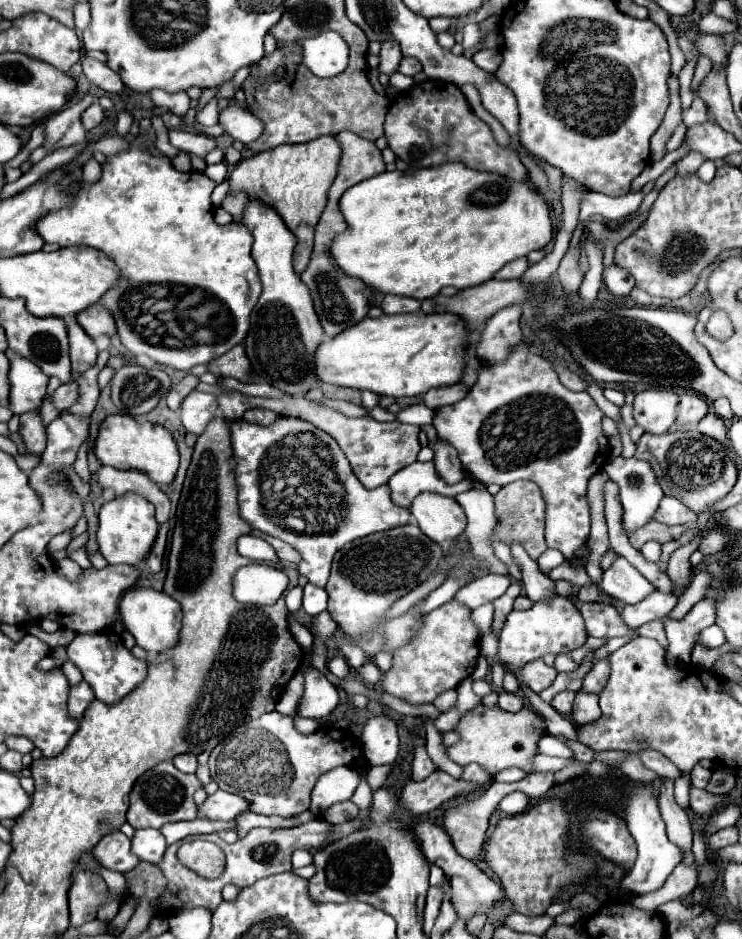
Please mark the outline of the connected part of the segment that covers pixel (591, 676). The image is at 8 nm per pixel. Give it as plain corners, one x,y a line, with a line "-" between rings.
609,656
601,658
601,660
593,666
593,670
585,676
585,680
583,680
583,690
585,690
585,692
595,692
595,694
599,694
599,692
603,690
603,686
607,684
607,680
609,680

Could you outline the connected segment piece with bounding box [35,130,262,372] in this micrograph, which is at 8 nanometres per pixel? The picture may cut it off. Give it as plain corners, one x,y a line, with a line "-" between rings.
149,130
143,138
137,138
127,152
121,152
117,156
107,156
107,164
103,164
101,180
97,184
81,182
81,188
79,188
77,198
75,198
75,204
71,208
49,212
47,216
43,216
37,222
35,230
39,232
39,236
43,236
45,242
55,242
57,246
91,246
91,248
105,250
105,254
109,254
117,262
117,266
121,268
119,286
103,296
103,304
113,312
113,318
117,322
117,330
119,330
119,338
121,338
123,346
129,352
135,352
135,356
145,354
145,356
153,358
155,362
163,364
163,366
187,372
187,370
191,370
197,364
209,364
211,360
219,358
221,354
229,352
233,346
237,346
237,344
241,344
245,340
250,322
250,314
245,312
248,311
245,309
252,310
254,308
262,292
262,285
256,264
253,264
253,258
249,254
251,252
251,244
253,244
251,232
243,224
239,224
239,222
231,222
227,226
219,226
213,220
211,192
215,190
217,184
211,178
207,178
205,174
201,174
201,172
187,172
187,174
183,174
183,172
179,172
179,170
175,170
171,166
169,158
165,158
165,156
159,158
159,156
153,156
153,154
141,150
139,146
141,144
151,144
151,138
155,138
153,130

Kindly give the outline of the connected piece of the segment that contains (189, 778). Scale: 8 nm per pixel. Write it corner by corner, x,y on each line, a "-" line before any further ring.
161,762
155,768
147,770
131,790
131,804
127,810
127,822
133,828
161,828
169,822
181,822
181,820
195,820
197,806
193,802
195,790
201,788
201,782
195,774
179,772
173,762

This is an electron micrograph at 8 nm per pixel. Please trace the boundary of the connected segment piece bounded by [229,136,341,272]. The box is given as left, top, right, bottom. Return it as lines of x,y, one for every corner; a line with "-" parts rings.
321,136
305,144
281,144
273,150
255,154
247,160
241,160
231,172
231,194
243,190
251,198
261,198
265,204
271,204
287,228
297,236
295,248
295,272
303,272
309,264
313,250
313,232
319,222
323,208
327,206
327,192
337,176
341,160
341,146
337,136

